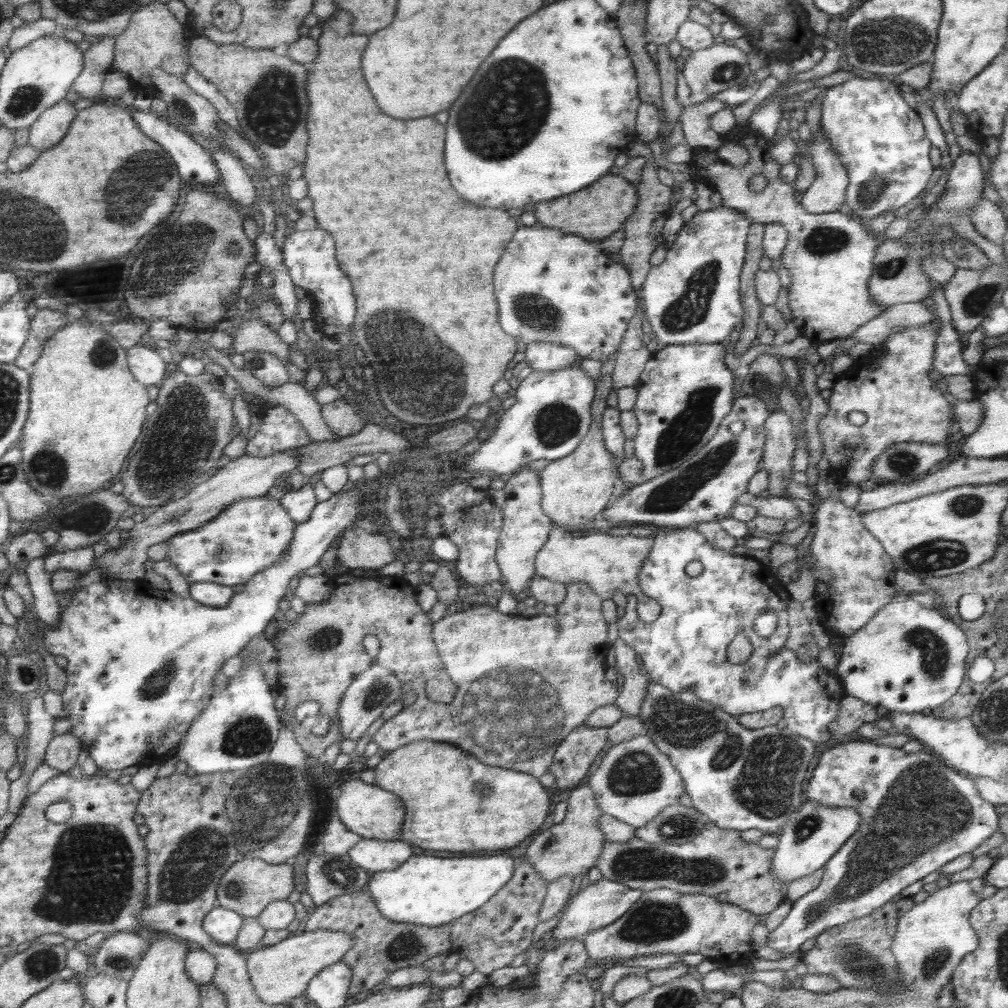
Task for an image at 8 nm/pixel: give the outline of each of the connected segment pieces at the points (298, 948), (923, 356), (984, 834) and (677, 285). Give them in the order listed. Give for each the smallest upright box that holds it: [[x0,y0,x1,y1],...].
[[247,928,353,1005],[817,320,953,485],[768,740,999,958],[641,206,750,345]]

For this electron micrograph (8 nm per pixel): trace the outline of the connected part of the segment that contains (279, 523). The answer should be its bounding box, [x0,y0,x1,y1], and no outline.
[165,495,298,586]

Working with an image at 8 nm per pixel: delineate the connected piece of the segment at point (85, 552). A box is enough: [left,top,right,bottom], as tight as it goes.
[44,547,95,574]

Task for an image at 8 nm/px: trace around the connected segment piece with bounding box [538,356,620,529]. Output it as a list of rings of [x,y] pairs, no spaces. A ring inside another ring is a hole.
[[[609,356],[602,363],[602,376],[596,383],[596,400],[593,401],[593,424],[590,432],[568,457],[551,461],[538,472],[543,492],[542,510],[546,516],[554,518],[554,522],[558,522],[560,528],[568,529],[570,526],[590,525],[596,514],[604,512],[606,506],[610,504],[615,481],[620,475],[617,459],[605,445],[602,430],[604,412],[608,408],[606,399],[613,384],[612,372],[614,372],[615,362],[614,356]]]

